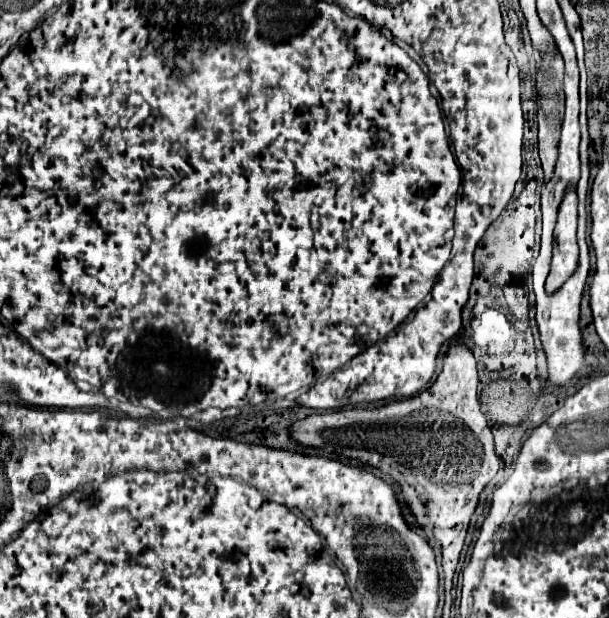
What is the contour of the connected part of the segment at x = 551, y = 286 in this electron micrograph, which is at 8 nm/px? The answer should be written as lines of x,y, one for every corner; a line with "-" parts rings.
569,185
557,213
555,225
555,241
553,241
553,259
551,271
547,277
547,291
555,291
561,283
573,273
577,267
577,193
575,187

